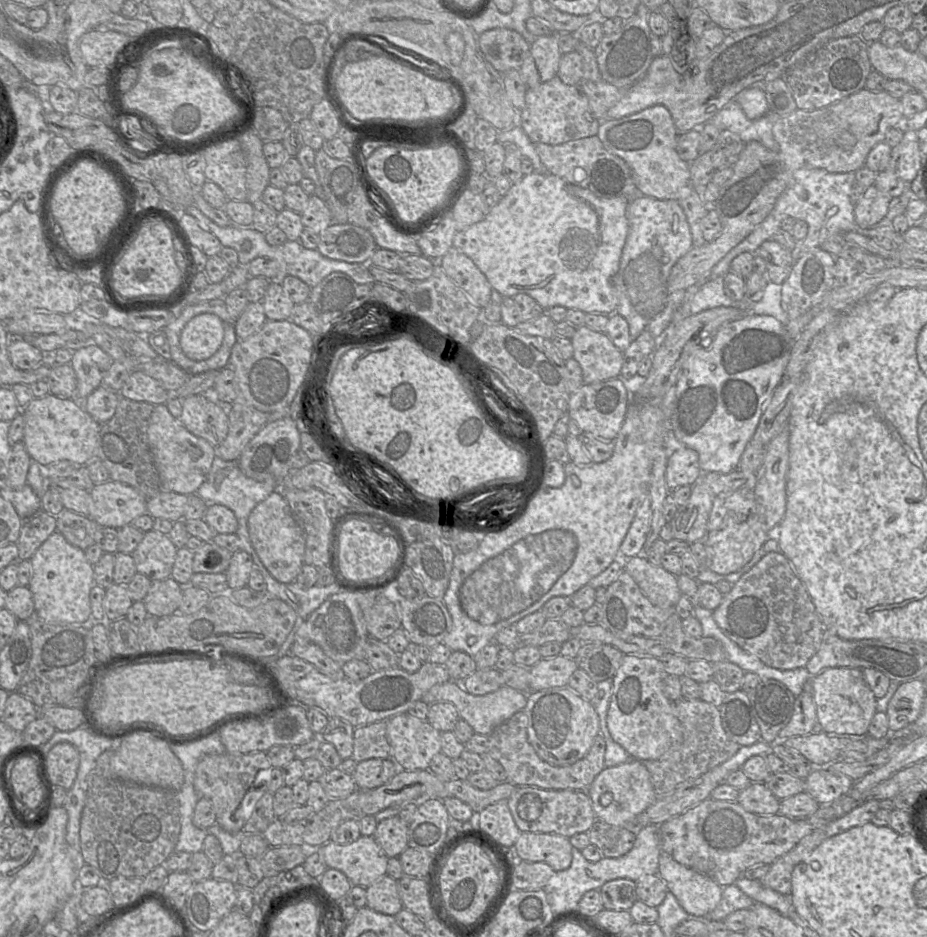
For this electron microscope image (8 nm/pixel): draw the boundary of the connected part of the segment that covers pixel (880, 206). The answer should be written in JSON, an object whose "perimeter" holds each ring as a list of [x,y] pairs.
{"perimeter":[[[875,185],[867,187],[863,196],[854,205],[856,224],[861,228],[869,228],[878,223],[887,214],[892,198]]]}

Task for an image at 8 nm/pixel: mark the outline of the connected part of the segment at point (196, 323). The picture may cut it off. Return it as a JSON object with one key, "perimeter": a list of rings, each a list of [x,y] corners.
{"perimeter":[[[200,313],[183,327],[179,343],[186,357],[193,361],[209,359],[221,346],[224,321],[213,313]]]}

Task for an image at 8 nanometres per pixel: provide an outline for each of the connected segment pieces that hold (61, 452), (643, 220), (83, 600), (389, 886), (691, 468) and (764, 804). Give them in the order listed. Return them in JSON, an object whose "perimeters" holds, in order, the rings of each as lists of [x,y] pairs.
{"perimeters":[[[[49,393],[33,398],[21,411],[24,417],[22,442],[30,458],[41,466],[61,460],[86,466],[95,457],[99,423],[76,399],[60,398]]],[[[639,195],[629,200],[629,233],[615,275],[618,304],[616,312],[629,325],[631,340],[648,331],[659,337],[672,322],[676,309],[686,300],[687,291],[670,293],[667,280],[674,264],[693,246],[686,215],[677,200],[660,200]]],[[[54,531],[30,559],[32,573],[28,585],[34,602],[34,618],[53,625],[83,625],[91,617],[90,591],[95,585],[93,565],[80,548]]],[[[384,875],[367,887],[366,905],[376,912],[395,916],[403,908],[397,880]]],[[[682,446],[670,453],[665,479],[670,491],[685,485],[694,485],[703,474],[699,466],[698,453],[686,446]]],[[[751,782],[739,791],[737,802],[757,815],[774,815],[780,810],[780,800],[762,782]]]]}

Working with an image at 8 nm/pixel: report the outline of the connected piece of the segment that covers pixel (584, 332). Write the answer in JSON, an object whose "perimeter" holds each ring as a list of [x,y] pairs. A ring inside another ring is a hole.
{"perimeter":[[[582,325],[576,328],[571,342],[573,358],[582,369],[584,384],[601,382],[620,375],[623,352],[605,333]]]}

